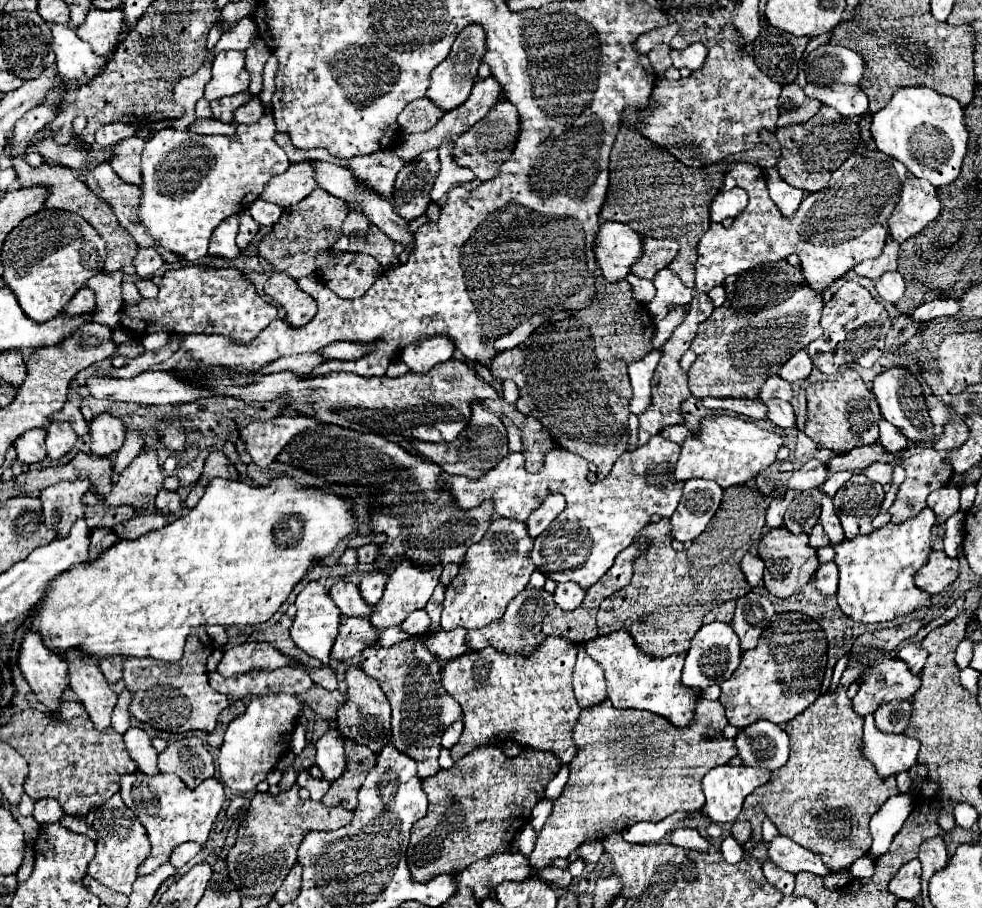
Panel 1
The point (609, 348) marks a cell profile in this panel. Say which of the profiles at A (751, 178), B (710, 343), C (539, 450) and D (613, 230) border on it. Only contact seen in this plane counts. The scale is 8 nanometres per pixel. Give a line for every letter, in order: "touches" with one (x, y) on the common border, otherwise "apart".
A: touches (650, 314)
B: apart
C: touches (544, 428)
D: touches (609, 280)

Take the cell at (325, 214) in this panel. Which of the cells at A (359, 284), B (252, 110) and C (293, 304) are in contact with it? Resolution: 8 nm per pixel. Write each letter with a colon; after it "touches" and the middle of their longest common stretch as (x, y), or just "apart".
A: touches (316, 255)
B: apart
C: touches (286, 274)

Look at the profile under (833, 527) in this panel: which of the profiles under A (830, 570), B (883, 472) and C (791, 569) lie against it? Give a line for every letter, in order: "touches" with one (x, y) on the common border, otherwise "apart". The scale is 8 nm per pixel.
A: apart
B: apart
C: apart

